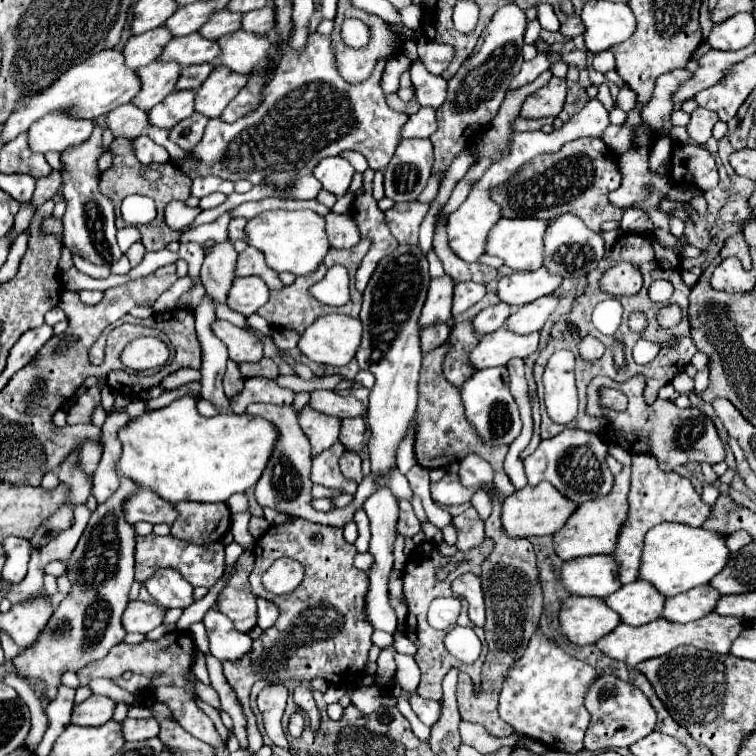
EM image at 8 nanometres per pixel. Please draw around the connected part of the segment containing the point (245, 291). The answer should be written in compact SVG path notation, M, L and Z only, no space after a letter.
M244 276L236 278L232 284L232 290L228 294L228 306L234 312L240 312L244 316L254 314L260 306L266 304L270 292L264 280L258 280L258 276Z

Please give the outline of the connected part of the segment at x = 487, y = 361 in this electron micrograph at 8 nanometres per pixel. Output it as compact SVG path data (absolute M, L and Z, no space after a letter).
M500 328L492 334L482 336L474 352L470 354L470 362L482 370L492 366L504 366L512 358L526 358L538 350L540 332L532 332L526 336L518 336L508 328Z

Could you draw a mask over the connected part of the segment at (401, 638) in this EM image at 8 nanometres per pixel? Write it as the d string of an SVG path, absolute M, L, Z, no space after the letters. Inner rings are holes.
M400 630L394 632L394 646L396 646L396 650L402 652L402 654L414 656L417 652L416 646L412 646L412 642L410 642Z

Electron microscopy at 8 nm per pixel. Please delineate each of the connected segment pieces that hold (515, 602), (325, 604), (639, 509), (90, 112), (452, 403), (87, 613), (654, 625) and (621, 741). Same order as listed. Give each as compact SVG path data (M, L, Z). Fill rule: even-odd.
M494 498L492 502L492 514L486 520L486 536L496 542L492 554L482 564L482 588L486 598L486 642L488 642L488 656L482 668L482 690L480 694L472 696L472 682L470 686L462 686L458 692L458 706L462 720L466 722L478 722L482 724L492 736L510 736L514 734L514 728L500 720L498 716L498 696L502 690L502 684L506 680L506 672L514 666L514 660L522 656L522 652L528 646L530 636L534 634L540 614L542 614L542 588L538 582L538 570L536 570L536 556L534 548L528 538L510 538L502 532L502 500Z
M292 518L284 524L270 526L257 540L253 553L255 564L249 576L250 588L254 594L276 602L280 618L262 634L262 640L254 640L252 650L242 660L224 662L224 676L234 688L248 720L250 752L256 752L262 746L262 738L254 738L256 716L250 708L250 688L256 680L284 682L312 680L316 676L330 684L340 684L344 676L346 680L356 680L362 674L364 664L368 662L368 650L372 648L372 626L364 620L368 576L352 564L356 546L344 540L342 528ZM318 534L322 540L316 540ZM280 556L298 560L306 570L300 586L288 594L272 594L262 586L264 570L268 570L268 566ZM326 608L332 608L338 616L322 616Z
M632 454L632 486L630 486L630 516L618 536L618 548L614 552L620 564L620 582L630 584L638 578L638 568L642 562L644 538L650 528L662 522L684 522L688 526L702 526L714 508L706 504L700 494L694 490L688 478L678 476L676 472L662 472L658 462L650 454Z
M116 48L102 50L102 52L94 54L94 56L90 56L88 60L84 60L82 64L70 68L70 72L60 76L60 80L56 80L50 88L42 90L40 94L34 94L32 98L26 98L26 100L18 102L16 112L6 120L2 140L4 142L14 140L18 134L26 132L32 122L36 122L44 114L50 114L52 110L58 110L58 108L74 110L74 114L78 118L96 120L96 118L106 116L108 112L112 112L116 106L130 102L138 94L140 88L142 86L140 86L138 74L134 70L126 68L122 52L116 50Z
M450 342L442 344L434 352L428 352L422 358L422 370L418 380L418 436L414 442L414 454L422 468L448 468L450 464L462 460L468 454L478 454L490 466L494 468L494 486L500 496L512 496L516 490L510 482L510 478L504 472L504 458L508 452L508 446L490 446L482 438L478 438L478 432L474 432L474 426L466 420L464 408L462 408L462 396L456 386L452 386L442 376L442 360L446 358L446 352L450 352Z
M120 480L120 488L92 512L72 558L66 562L72 592L60 602L38 642L14 658L14 664L22 676L46 682L48 700L54 698L56 686L60 684L60 676L64 672L78 670L96 658L104 658L112 646L124 642L126 630L122 628L122 612L130 602L128 592L134 582L136 544L134 524L126 524L126 518L122 516L122 500L126 500L130 492L138 492L138 484Z
M710 612L708 616L704 616L700 620L694 620L694 622L688 622L688 624L676 624L676 622L658 618L654 622L644 624L644 626L618 624L610 634L600 638L596 642L596 646L606 656L610 656L614 660L620 660L620 662L626 662L628 666L636 666L642 660L668 654L676 646L682 646L682 644L690 644L690 646L696 646L700 650L710 650L714 654L728 654L730 644L738 638L738 634L742 634L744 626L746 626L746 620L734 618L734 616L718 616L716 612Z
M616 674L598 676L588 688L584 696L584 704L592 716L584 738L584 750L590 752L608 750L616 746L630 746L640 738L648 736L656 726L656 710L652 708L644 692L636 688L632 682L618 678Z

